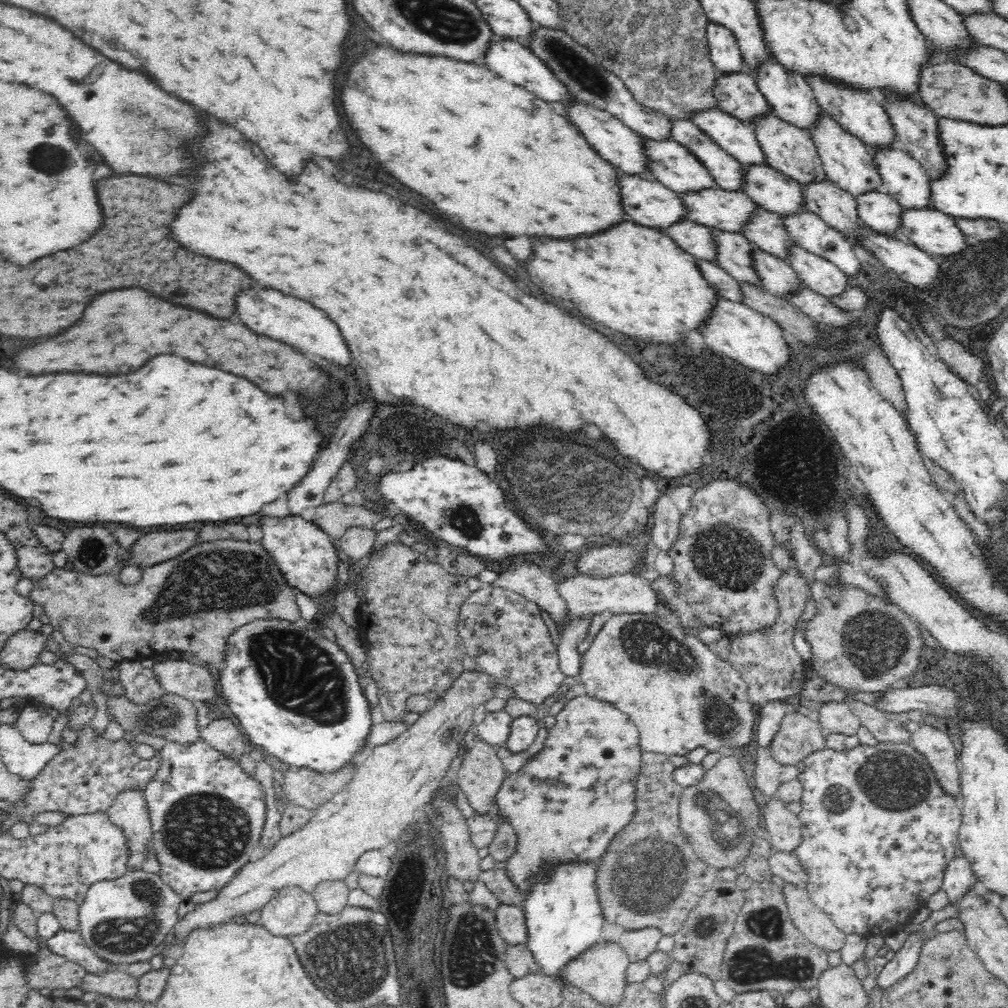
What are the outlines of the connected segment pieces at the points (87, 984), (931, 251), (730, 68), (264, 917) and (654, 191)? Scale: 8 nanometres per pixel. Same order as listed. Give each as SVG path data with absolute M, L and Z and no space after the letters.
M107 969L102 972L87 971L79 984L84 992L97 992L115 999L135 999L137 977L128 974L126 969Z
M901 206L896 234L930 256L967 250L951 215L927 206Z
M706 20L704 36L709 59L717 71L734 72L744 70L743 58L733 32L720 22Z
M288 884L278 888L262 906L260 923L274 935L289 937L306 932L319 911L312 892L297 884Z
M615 168L615 186L620 207L626 217L644 226L666 228L670 222L685 218L678 193L643 174L628 174Z

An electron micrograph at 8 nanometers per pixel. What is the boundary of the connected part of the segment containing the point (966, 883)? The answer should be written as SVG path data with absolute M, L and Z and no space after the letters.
M953 856L944 864L941 889L950 899L960 898L962 892L975 882L975 874L970 869L968 861L960 856Z

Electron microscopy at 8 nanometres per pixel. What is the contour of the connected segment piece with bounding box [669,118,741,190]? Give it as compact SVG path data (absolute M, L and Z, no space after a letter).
M670 118L669 137L700 162L716 186L724 190L738 190L741 186L741 168L738 161L717 146L692 122Z

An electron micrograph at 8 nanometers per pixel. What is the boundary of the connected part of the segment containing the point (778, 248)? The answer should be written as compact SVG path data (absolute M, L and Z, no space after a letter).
M754 203L750 216L744 220L740 232L750 243L784 258L785 245L789 242L788 235L782 225L782 216L764 208L761 204Z

